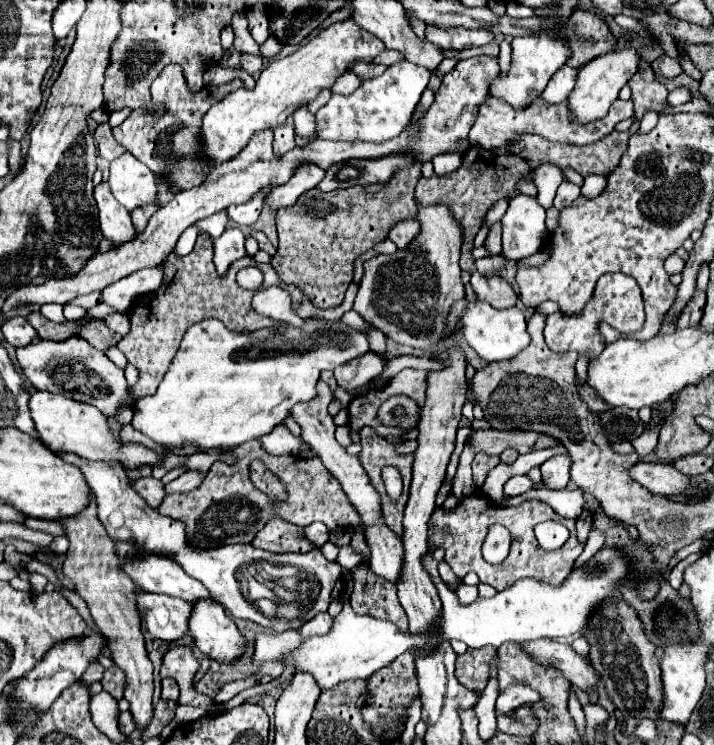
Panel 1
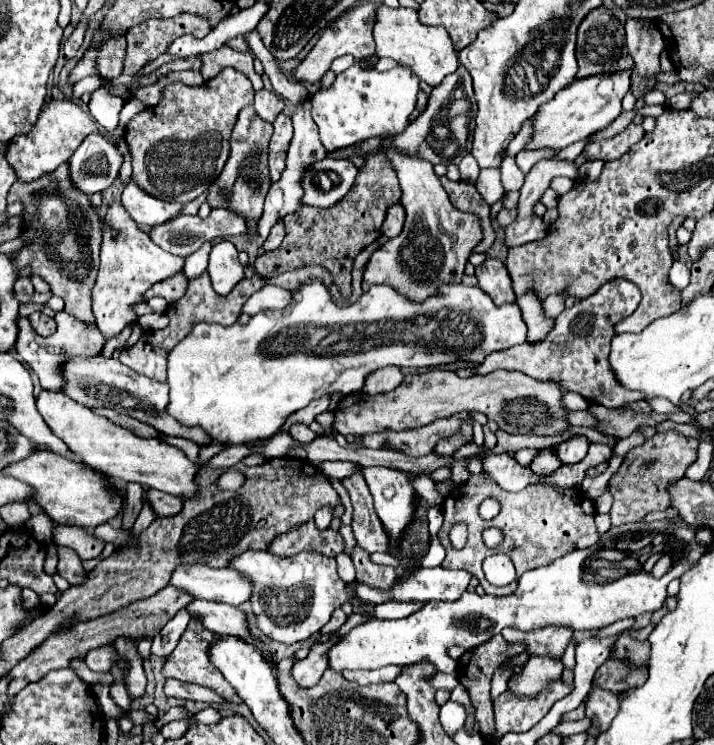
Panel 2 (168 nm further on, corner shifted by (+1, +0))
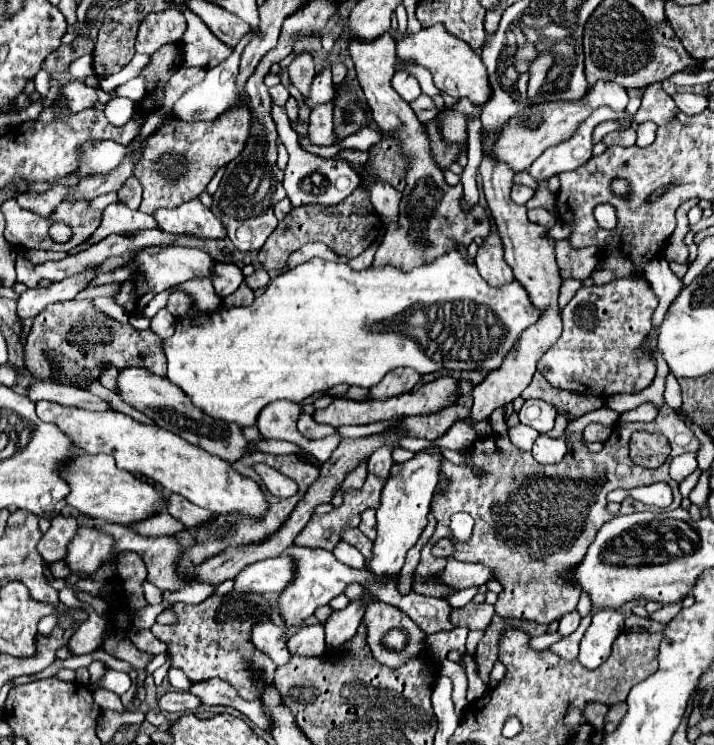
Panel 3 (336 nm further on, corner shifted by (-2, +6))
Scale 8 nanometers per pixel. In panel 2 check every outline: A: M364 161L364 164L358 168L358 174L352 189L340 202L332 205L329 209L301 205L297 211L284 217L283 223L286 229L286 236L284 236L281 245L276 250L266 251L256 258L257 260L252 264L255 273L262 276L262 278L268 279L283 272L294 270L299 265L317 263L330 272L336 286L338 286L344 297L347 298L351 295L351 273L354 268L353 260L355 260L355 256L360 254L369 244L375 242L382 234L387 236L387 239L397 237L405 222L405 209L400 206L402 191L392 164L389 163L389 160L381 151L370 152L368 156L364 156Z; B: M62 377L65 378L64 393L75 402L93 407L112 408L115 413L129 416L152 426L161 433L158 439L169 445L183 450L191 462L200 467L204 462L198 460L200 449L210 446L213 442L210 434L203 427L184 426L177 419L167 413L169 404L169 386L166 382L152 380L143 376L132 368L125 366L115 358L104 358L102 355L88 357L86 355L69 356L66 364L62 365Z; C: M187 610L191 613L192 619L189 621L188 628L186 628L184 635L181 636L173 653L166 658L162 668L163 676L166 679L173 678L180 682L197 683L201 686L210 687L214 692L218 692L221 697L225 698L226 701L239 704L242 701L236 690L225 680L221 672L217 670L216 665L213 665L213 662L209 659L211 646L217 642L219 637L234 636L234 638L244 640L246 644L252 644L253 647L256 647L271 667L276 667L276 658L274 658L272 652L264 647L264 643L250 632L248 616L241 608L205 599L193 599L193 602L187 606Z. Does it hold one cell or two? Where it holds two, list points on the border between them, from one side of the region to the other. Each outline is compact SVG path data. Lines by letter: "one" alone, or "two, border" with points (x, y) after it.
A: two, border (399, 204), (392, 204), (387, 209), (381, 224), (382, 233)
B: two, border (161, 434), (177, 435), (191, 439), (200, 448)
C: two, border (192, 619), (195, 618), (202, 625), (220, 636)

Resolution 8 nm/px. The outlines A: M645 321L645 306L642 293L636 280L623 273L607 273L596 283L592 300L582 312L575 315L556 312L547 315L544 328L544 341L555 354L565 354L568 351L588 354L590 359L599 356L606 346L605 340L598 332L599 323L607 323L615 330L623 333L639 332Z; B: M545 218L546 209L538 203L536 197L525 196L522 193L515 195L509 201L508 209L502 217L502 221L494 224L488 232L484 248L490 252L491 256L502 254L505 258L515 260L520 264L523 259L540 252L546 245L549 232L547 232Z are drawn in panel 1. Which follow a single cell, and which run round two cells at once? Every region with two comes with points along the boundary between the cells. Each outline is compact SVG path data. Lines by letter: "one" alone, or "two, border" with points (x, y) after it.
A: one
B: two, border (501, 222), (500, 238), (501, 253)

